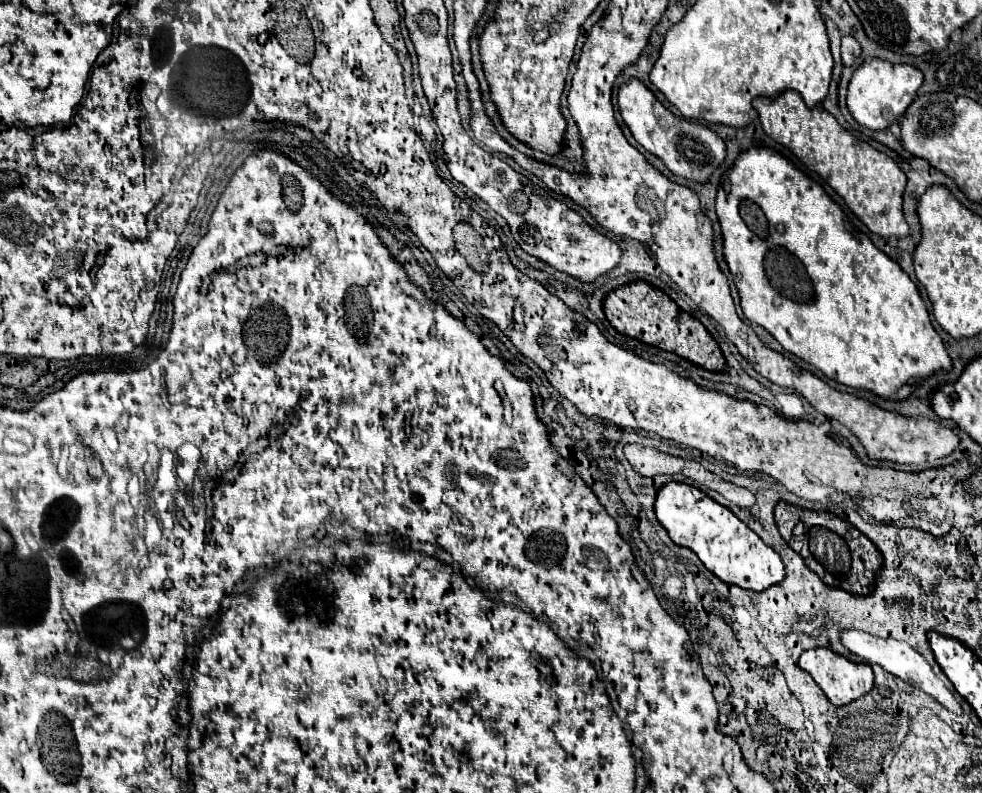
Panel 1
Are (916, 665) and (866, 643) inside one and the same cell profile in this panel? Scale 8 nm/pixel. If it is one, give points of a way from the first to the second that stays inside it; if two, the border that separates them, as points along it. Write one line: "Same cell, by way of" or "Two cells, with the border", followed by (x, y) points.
Same cell, by way of (890, 652)

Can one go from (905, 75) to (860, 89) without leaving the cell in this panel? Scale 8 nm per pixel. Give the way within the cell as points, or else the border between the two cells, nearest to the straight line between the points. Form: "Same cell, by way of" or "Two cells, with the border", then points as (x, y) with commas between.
Same cell, by way of (885, 87)

